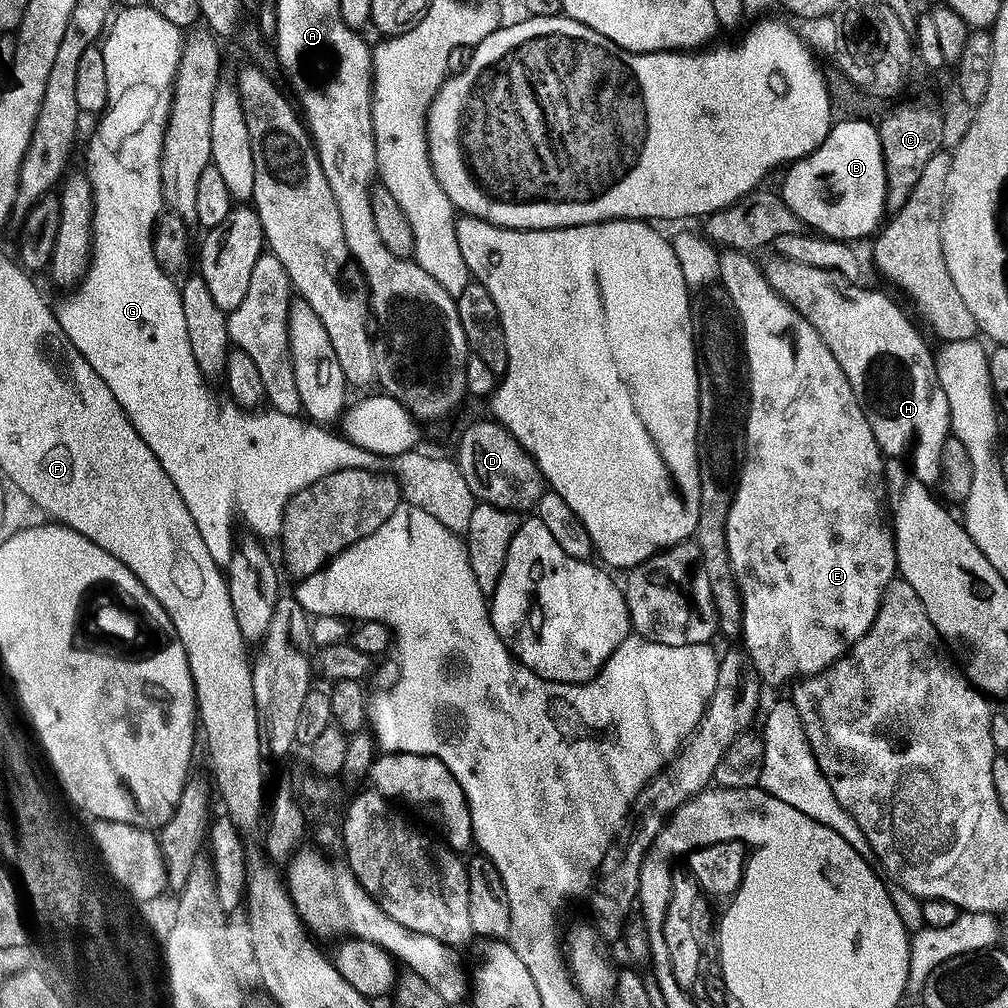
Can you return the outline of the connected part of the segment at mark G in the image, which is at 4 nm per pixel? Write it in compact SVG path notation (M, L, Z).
M145 6L142 8L121 7L115 13L114 19L103 37L102 47L106 58L108 104L99 117L99 120L101 119L100 125L97 126L96 133L93 134L92 141L88 144L88 168L86 167L87 178L92 183L92 250L90 263L87 272L84 273L83 280L75 285L71 294L68 294L73 294L73 296L66 297L61 302L60 308L58 304L58 315L62 330L70 338L70 342L80 351L82 358L86 358L86 362L90 362L90 366L94 366L98 378L102 378L102 382L106 382L106 386L110 386L110 394L114 394L118 406L122 406L122 410L130 418L134 430L138 430L142 442L146 442L146 446L150 446L150 450L158 458L162 470L166 470L170 482L174 482L174 486L178 486L178 494L182 494L182 502L186 502L186 506L194 518L194 526L198 526L198 534L202 534L202 542L206 542L206 550L210 550L210 558L214 558L216 564L226 566L234 551L232 519L236 516L236 508L244 515L244 524L252 531L249 533L253 537L279 537L280 527L284 521L284 511L288 503L291 502L294 493L300 492L306 486L318 482L326 474L336 472L340 468L375 469L378 458L373 452L367 452L357 444L351 444L344 439L343 435L337 434L335 431L332 433L332 430L327 427L307 418L301 418L299 415L287 416L275 410L267 410L268 412L245 410L235 402L219 404L216 401L215 394L212 393L211 386L204 384L208 383L204 371L200 369L198 362L194 362L194 350L190 350L190 338L186 338L186 314L182 314L182 298L177 281L172 281L175 279L169 273L160 269L152 249L152 227L155 226L157 216L165 207L162 174L160 173L160 155L164 145L164 131L168 125L168 107L172 105L172 84L176 80L176 71L180 61L180 49L182 47L182 35L180 36L180 34L182 34L180 26L168 22L162 14L156 12L151 6Z

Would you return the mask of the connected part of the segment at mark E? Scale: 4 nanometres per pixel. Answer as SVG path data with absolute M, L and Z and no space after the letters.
M725 248L720 252L718 262L719 287L722 286L728 291L728 296L736 307L736 316L744 327L742 360L746 368L748 364L748 413L744 416L744 440L748 443L748 453L744 456L744 465L741 468L739 465L738 479L731 493L725 538L728 543L732 575L738 581L744 611L742 642L746 647L748 659L751 660L756 673L765 685L784 683L787 685L797 677L814 676L823 668L828 668L870 630L870 626L876 621L884 591L898 576L896 539L892 537L892 522L884 490L885 457L874 438L874 430L870 430L870 422L864 417L864 411L856 401L856 395L846 374L842 374L842 366L838 366L838 358L830 354L830 346L822 342L818 330L814 330L814 326L810 326L810 322L806 322L806 318L802 318L798 310L794 310L773 290L764 276L761 265L755 264L752 259L749 253L739 252L736 248Z

